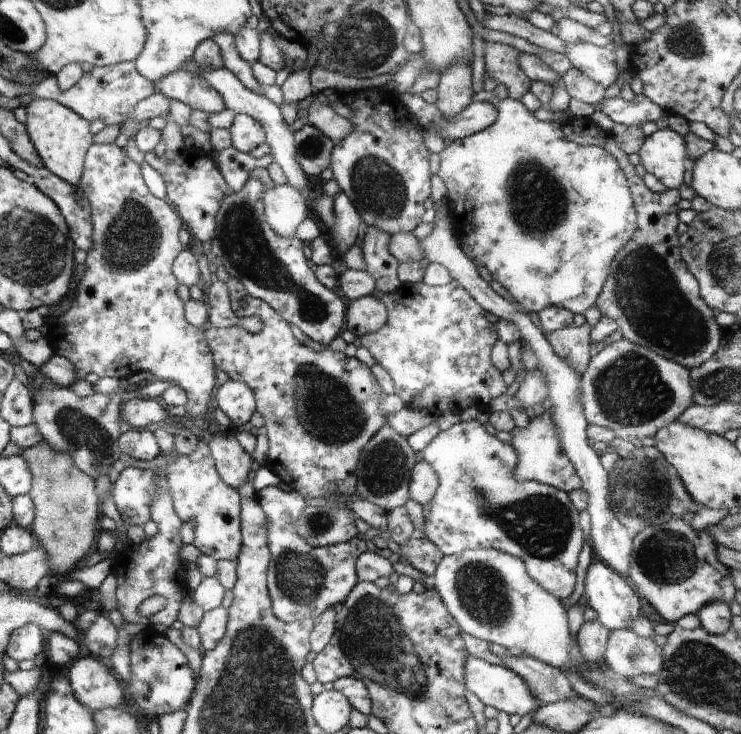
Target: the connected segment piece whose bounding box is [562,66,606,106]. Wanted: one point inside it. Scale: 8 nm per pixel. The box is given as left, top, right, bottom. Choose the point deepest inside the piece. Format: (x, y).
(578, 85)

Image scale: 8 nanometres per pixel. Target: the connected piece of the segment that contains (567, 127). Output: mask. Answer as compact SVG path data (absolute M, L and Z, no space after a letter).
M573 117L568 122L562 124L563 132L567 140L579 145L596 145L618 161L626 184L630 189L630 194L634 203L636 220L636 232L632 240L620 249L610 266L608 278L600 291L597 303L601 316L612 318L617 324L618 330L622 332L623 338L634 342L640 346L652 349L652 352L659 353L660 356L674 360L691 370L707 362L715 352L719 350L723 342L723 331L715 317L715 310L711 309L702 300L699 292L699 284L696 277L686 268L683 256L680 253L680 244L676 236L676 226L678 226L678 188L667 189L666 192L655 193L642 182L642 178L634 172L634 166L628 162L628 156L616 144L615 137L609 131L605 131L592 119Z

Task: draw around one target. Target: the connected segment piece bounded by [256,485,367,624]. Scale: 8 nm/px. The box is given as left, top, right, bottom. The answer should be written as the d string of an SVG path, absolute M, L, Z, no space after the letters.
M274 485L257 492L256 498L267 514L264 528L271 550L267 587L274 613L287 623L312 618L314 624L318 624L320 618L342 604L358 584L358 558L367 552L365 536L359 535L344 543L312 546L300 534L300 518L306 504L298 492Z

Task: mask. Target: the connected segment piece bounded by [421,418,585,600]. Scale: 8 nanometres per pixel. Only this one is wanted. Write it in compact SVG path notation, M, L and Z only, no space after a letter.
M476 418L460 421L440 431L428 446L421 450L439 478L434 498L422 505L424 534L444 555L457 555L468 549L493 548L516 557L526 565L528 576L553 596L568 598L576 584L576 562L584 542L578 524L578 512L572 506L568 493L539 482L520 482L514 478L519 455L512 443L506 444L488 433Z

